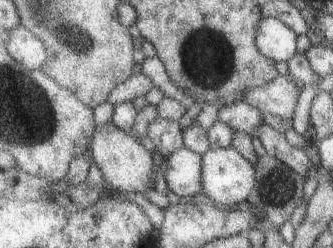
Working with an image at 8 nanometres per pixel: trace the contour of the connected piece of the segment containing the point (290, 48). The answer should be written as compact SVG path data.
M272 17L259 22L256 44L264 56L273 61L286 63L294 56L298 35L287 24Z

